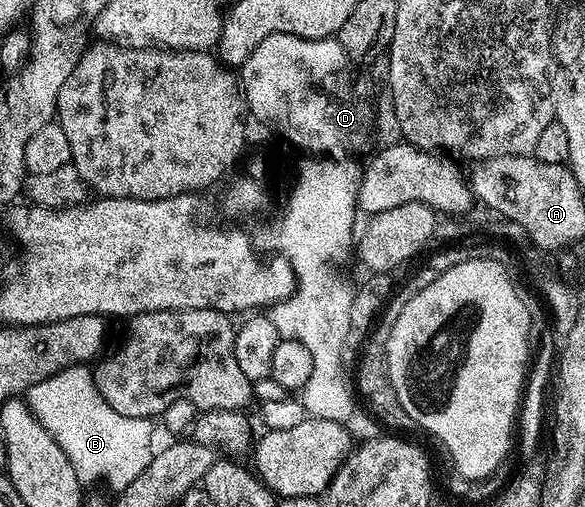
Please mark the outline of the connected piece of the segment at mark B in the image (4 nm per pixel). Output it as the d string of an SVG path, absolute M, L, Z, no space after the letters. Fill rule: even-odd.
M84 364L60 369L55 375L35 383L27 390L29 409L43 427L63 447L71 459L77 478L83 483L106 481L113 491L126 489L151 463L155 452L153 424L147 417L121 415L99 395L93 374Z

